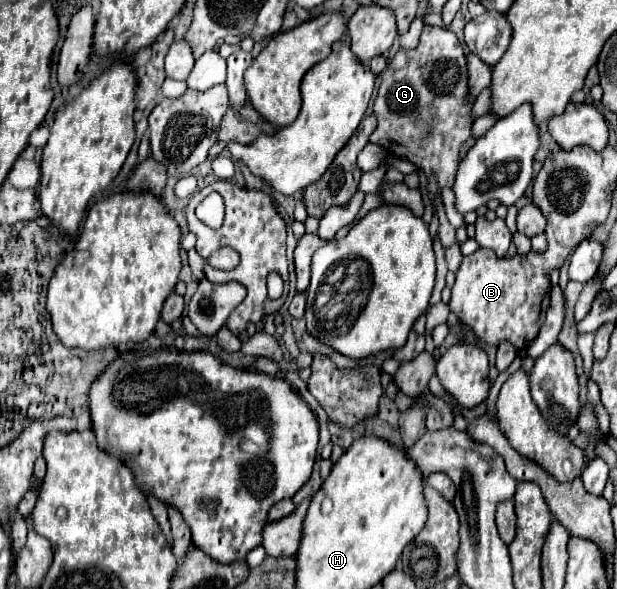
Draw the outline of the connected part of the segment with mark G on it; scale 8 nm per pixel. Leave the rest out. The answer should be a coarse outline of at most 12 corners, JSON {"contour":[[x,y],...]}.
{"contour":[[425,24],[381,72],[369,142],[451,188],[467,60]]}

